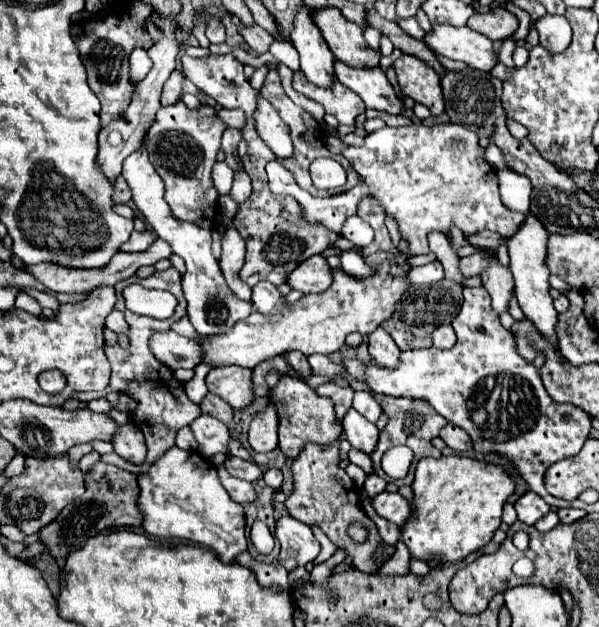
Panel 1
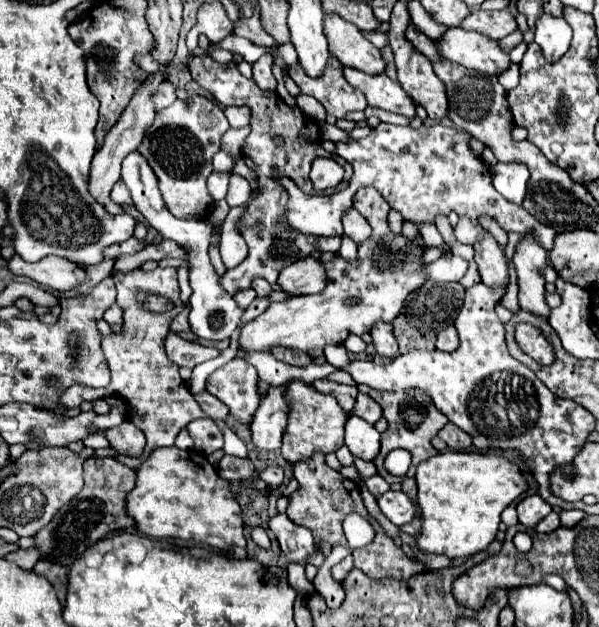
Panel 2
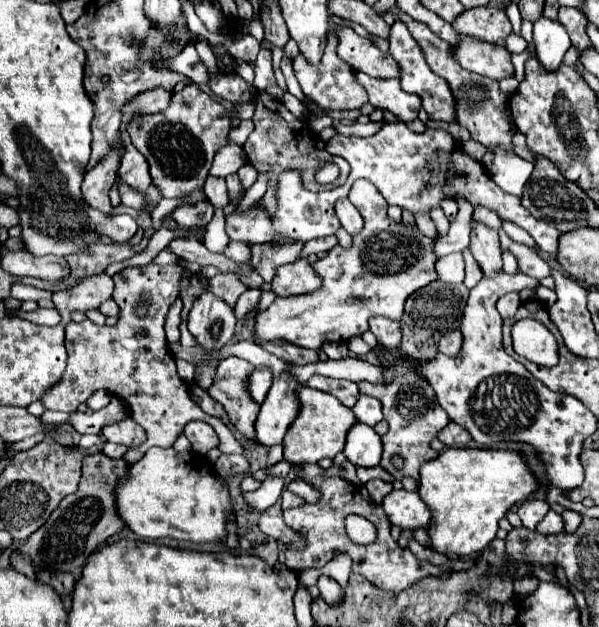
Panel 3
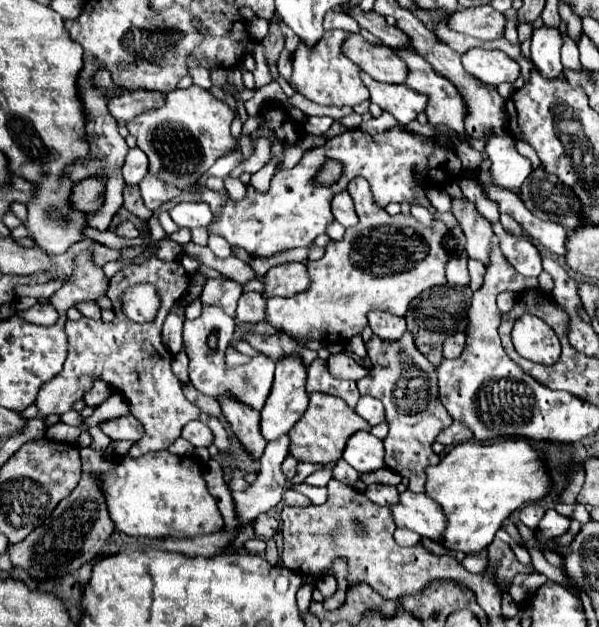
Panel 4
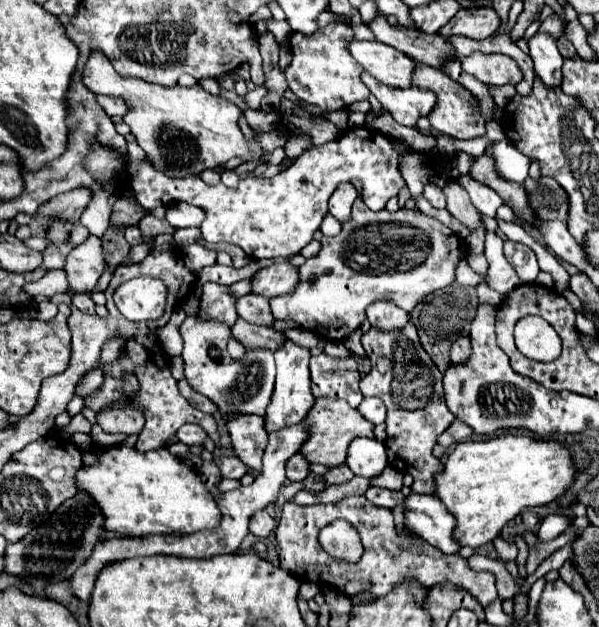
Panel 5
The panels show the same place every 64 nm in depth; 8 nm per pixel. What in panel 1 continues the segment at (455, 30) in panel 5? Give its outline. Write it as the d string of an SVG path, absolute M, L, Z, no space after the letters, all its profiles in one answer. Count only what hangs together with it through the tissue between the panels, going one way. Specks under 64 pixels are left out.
M498 6L498 8L492 8L486 14L476 12L466 22L466 26L472 28L472 30L476 30L476 32L482 32L484 36L488 36L490 40L496 42L496 40L510 38L516 32L516 28L518 28L518 20L504 6Z

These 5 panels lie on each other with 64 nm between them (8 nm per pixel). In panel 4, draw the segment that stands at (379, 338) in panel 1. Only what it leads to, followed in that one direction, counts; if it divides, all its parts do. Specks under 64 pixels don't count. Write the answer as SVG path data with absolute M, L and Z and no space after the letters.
M372 310L368 314L368 322L370 322L372 332L384 340L398 340L402 336L402 332L406 330L404 316L386 314L384 310Z

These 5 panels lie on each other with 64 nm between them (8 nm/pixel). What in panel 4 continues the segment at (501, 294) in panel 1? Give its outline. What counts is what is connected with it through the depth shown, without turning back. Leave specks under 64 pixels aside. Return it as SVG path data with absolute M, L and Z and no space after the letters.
M452 198L452 214L460 222L464 234L466 234L466 254L470 258L482 260L488 264L488 254L490 254L490 238L492 238L492 226L486 218L478 214L472 202L462 200L462 198Z

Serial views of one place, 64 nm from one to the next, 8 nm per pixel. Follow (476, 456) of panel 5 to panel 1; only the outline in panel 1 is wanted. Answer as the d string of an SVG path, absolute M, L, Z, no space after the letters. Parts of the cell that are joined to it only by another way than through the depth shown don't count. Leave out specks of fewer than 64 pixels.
M452 454L420 460L412 490L418 514L412 514L402 528L410 554L426 562L438 558L460 562L492 540L502 522L502 506L514 494L516 482L502 464Z

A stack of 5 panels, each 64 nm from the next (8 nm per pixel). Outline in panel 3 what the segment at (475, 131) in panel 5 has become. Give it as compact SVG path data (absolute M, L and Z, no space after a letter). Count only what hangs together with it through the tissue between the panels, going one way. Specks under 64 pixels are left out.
M394 6L392 14L396 16L396 22L392 26L392 34L390 34L390 54L394 56L394 60L400 64L402 68L402 76L400 76L400 82L402 82L402 88L406 92L414 92L422 98L422 108L426 110L428 118L430 120L444 120L444 122L458 122L454 118L454 96L452 96L452 90L448 86L448 82L440 76L436 76L430 66L426 64L424 60L424 54L422 50L418 50L418 44L414 42L414 38L410 38L410 32L406 30L406 24L398 20L398 12L400 8Z

